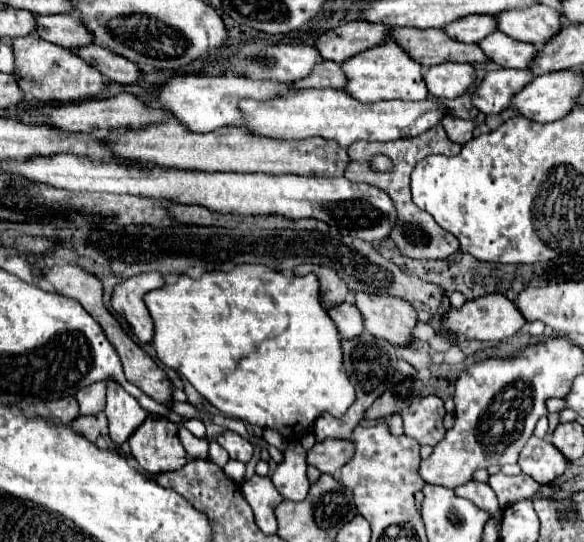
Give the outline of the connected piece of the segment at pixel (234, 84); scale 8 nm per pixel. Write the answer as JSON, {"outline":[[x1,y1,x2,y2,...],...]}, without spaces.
{"outline":[[175,76,165,82,165,86,157,94,157,102,161,108,187,126,191,132,211,132,223,126,235,126,243,122,241,110,237,102,241,98,255,98,255,100,269,100,275,94,287,94,291,86,271,82,271,80,251,80,243,76]]}

